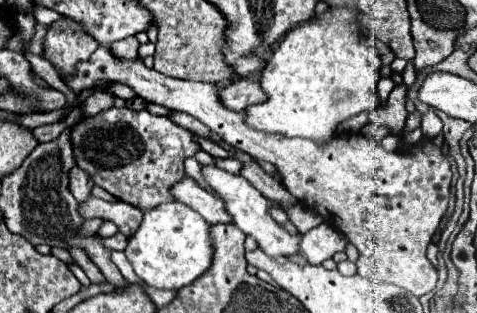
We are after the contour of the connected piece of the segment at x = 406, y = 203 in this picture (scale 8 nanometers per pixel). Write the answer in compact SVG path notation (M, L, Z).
M102 44L86 62L78 62L70 78L62 80L74 92L92 88L100 80L120 82L130 86L146 102L156 102L198 118L224 142L246 150L260 162L272 162L282 174L286 190L316 210L324 222L338 228L358 248L358 274L390 282L414 296L424 296L436 286L436 268L428 262L426 248L446 214L452 172L448 158L432 142L414 146L410 154L400 154L386 152L376 140L360 132L344 132L324 148L308 138L264 134L246 126L242 112L224 108L214 84L162 76L146 68L142 58L118 58Z

